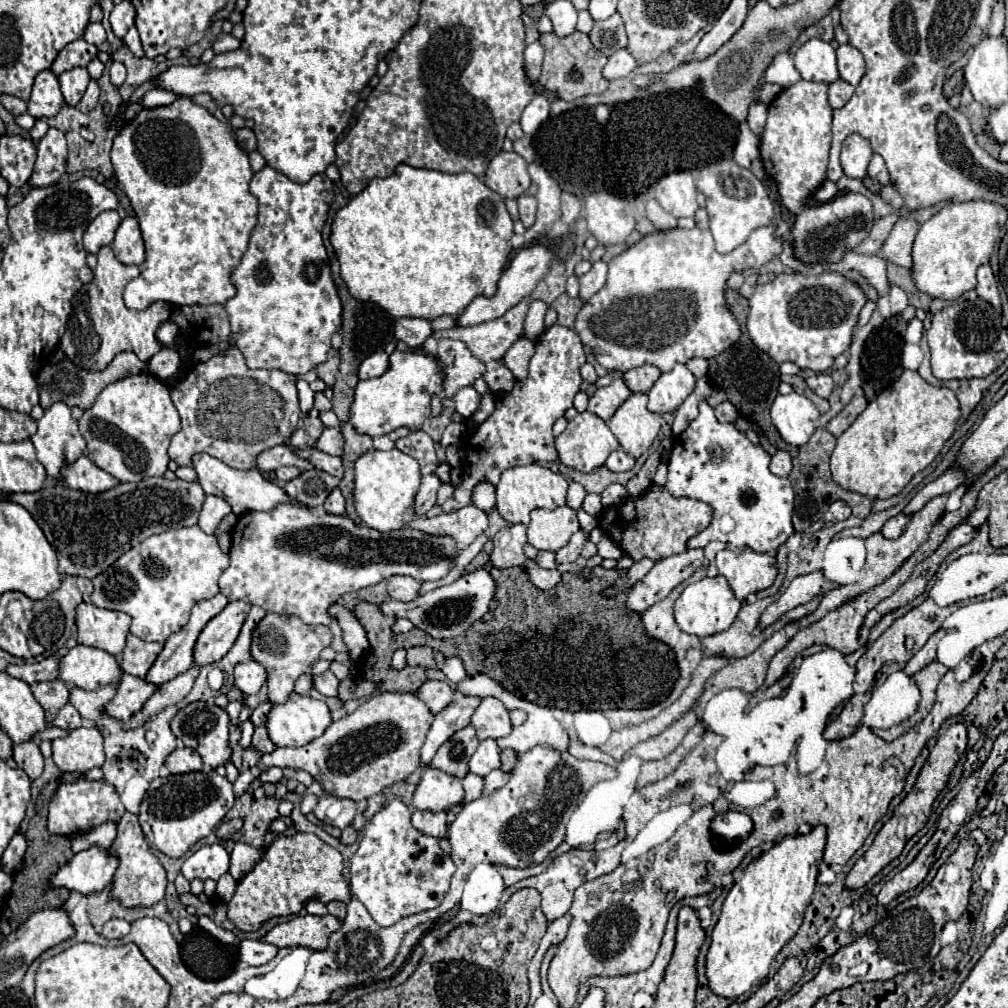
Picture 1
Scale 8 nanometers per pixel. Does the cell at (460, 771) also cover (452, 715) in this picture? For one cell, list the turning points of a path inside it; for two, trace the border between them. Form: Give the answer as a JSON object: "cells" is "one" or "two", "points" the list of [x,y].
{"cells":"two","points":[[430,765],[437,750],[456,731],[460,731],[460,729],[471,724]]}

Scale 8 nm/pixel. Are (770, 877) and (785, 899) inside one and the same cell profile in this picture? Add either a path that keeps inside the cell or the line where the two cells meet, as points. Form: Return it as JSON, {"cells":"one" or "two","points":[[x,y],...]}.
{"cells":"one","points":[[782,886]]}

